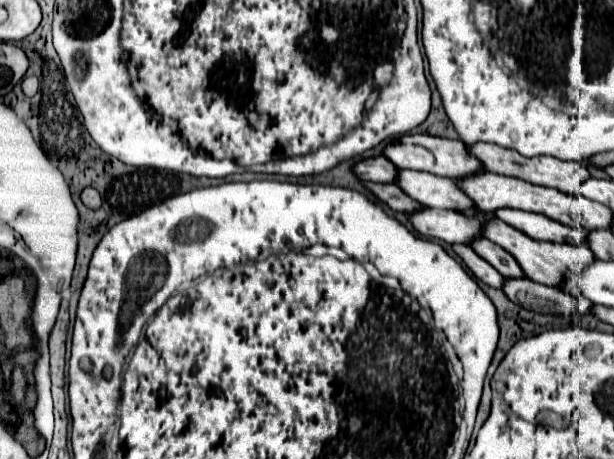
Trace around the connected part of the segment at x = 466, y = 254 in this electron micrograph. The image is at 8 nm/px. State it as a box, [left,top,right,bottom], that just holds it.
[454,246,504,288]

